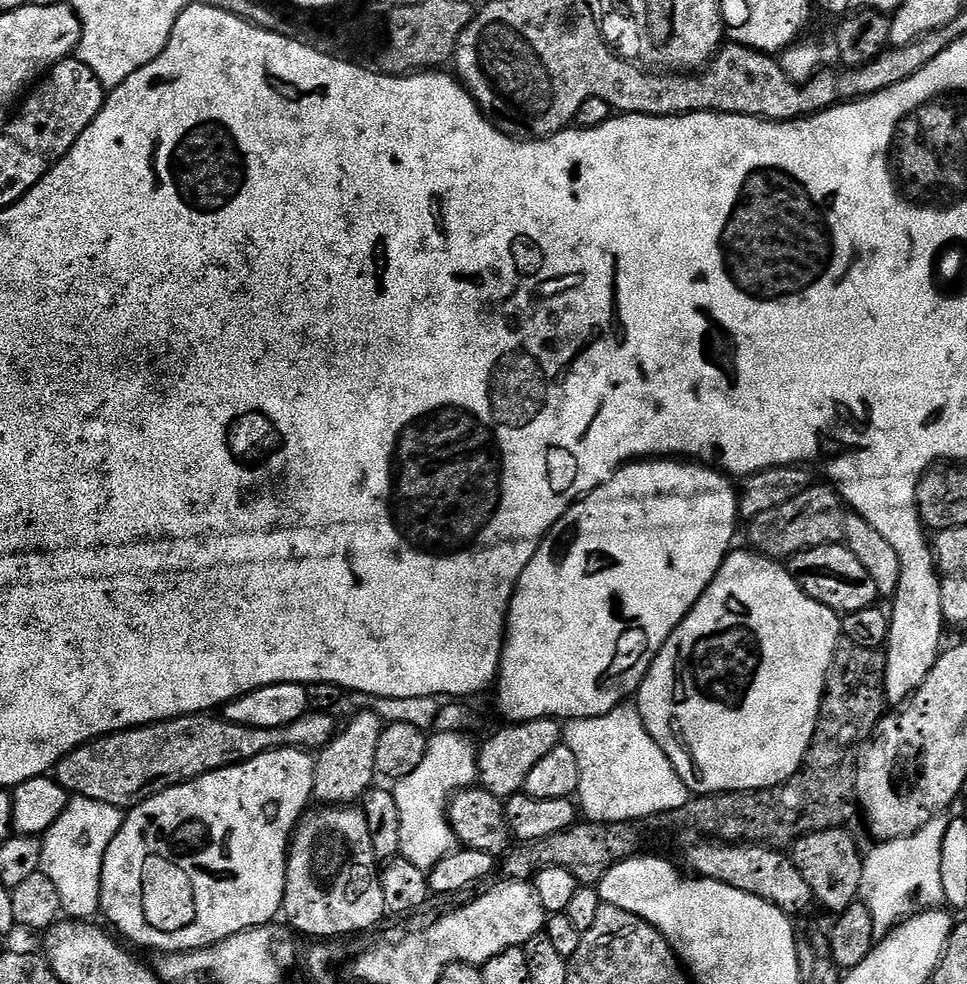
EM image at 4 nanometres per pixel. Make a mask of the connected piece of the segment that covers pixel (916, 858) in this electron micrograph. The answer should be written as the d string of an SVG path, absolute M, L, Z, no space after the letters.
M941 814L935 816L922 830L910 834L906 838L894 838L873 843L873 848L867 849L862 866L862 886L860 887L859 899L870 910L874 920L874 930L877 937L883 938L897 928L902 921L909 916L917 916L919 912L936 910L944 904L942 894L942 841L946 839L949 817Z

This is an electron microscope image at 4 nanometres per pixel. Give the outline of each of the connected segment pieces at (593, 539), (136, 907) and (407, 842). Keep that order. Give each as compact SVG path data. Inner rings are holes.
M645 458L635 462L629 462L609 478L602 486L598 486L587 496L580 497L571 508L566 510L566 514L554 527L546 534L546 538L538 546L538 550L534 554L534 558L530 558L530 562L526 566L526 570L522 570L522 574L516 580L516 593L512 595L512 601L508 604L508 619L506 621L506 631L504 634L504 649L500 655L500 670L498 679L494 684L494 693L496 692L496 708L505 716L505 721L521 724L527 720L559 720L567 722L569 720L581 720L582 718L594 718L606 714L610 710L620 707L629 699L628 695L639 693L640 684L644 681L644 675L647 674L649 666L654 662L654 658L662 650L664 643L670 638L670 634L682 622L682 618L686 618L686 614L690 614L690 610L698 602L698 598L702 598L702 594L706 590L706 586L710 586L710 582L718 574L718 570L722 566L722 562L733 551L734 544L732 539L736 536L736 520L738 521L738 488L732 485L733 481L729 479L725 473L699 462L685 462L680 458Z
M276 748L273 752L267 752L258 758L247 760L244 764L199 776L197 780L191 780L185 784L175 784L173 788L162 790L149 800L137 804L125 815L122 826L118 830L118 834L114 834L114 842L110 842L110 846L106 850L106 858L102 862L102 878L100 879L100 912L102 916L105 916L117 928L115 931L129 945L137 944L140 948L153 948L156 954L193 952L199 948L209 948L211 944L222 942L247 928L263 928L271 925L275 921L272 919L281 915L284 906L288 849L292 843L292 833L296 831L301 816L309 811L310 801L313 799L316 760L308 756L311 755L307 751L298 748Z
M433 731L428 736L426 755L422 762L406 778L395 781L394 795L398 802L400 819L400 855L424 873L431 872L442 858L446 858L456 847L456 835L448 821L448 802L455 792L473 787L477 783L476 758L478 744L463 732Z

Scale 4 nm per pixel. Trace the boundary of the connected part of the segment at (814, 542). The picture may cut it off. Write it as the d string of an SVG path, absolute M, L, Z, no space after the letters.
M813 483L811 488L802 490L798 498L790 498L790 502L783 506L774 506L766 510L766 514L755 516L747 525L748 540L753 544L749 545L761 556L784 562L799 552L841 543L844 538L846 505L835 487L824 484Z

